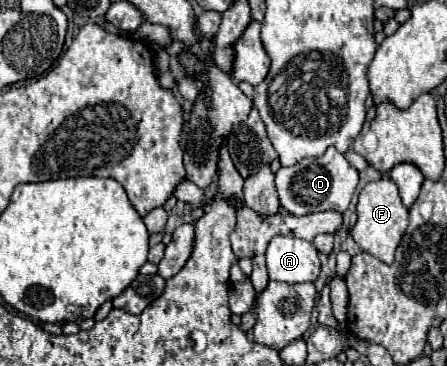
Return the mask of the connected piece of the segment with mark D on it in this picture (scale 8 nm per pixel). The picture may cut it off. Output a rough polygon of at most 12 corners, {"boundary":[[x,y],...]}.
{"boundary":[[335,146],[275,174],[295,216],[343,214],[359,172]]}

